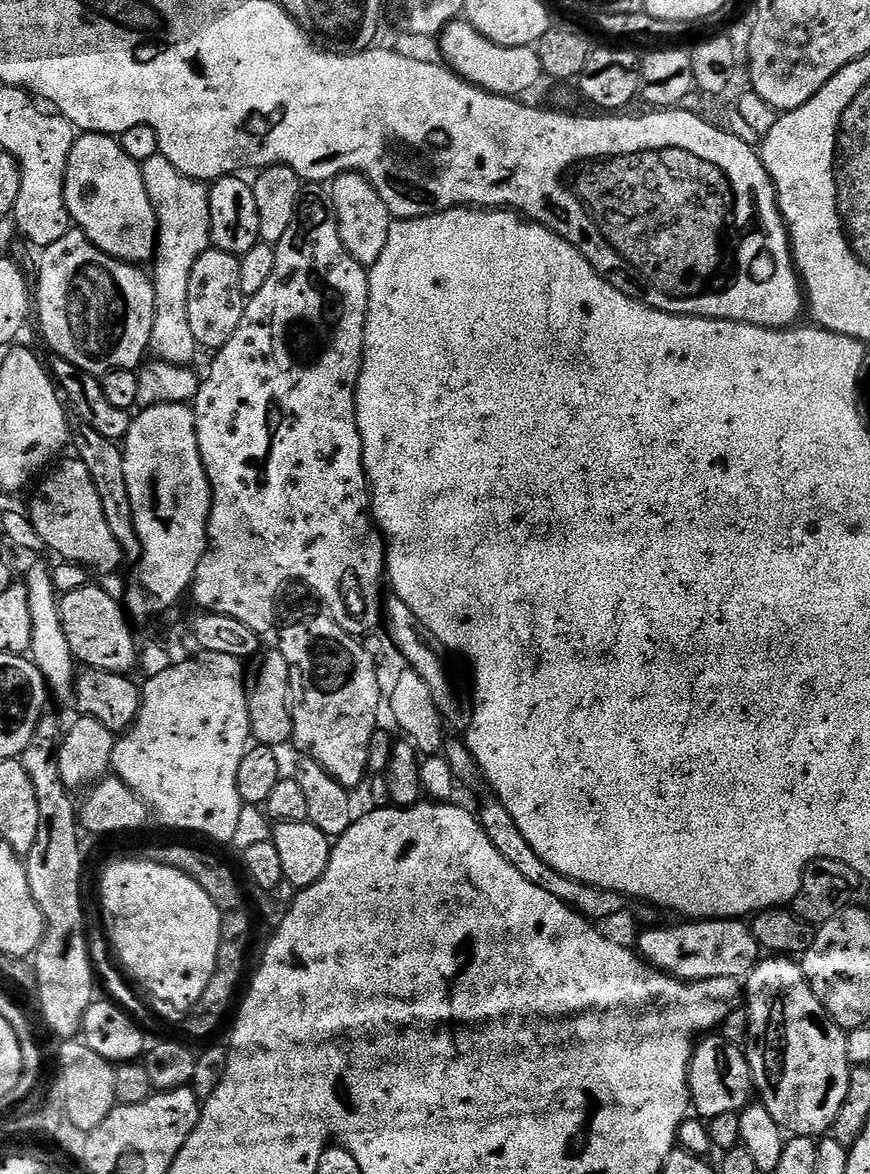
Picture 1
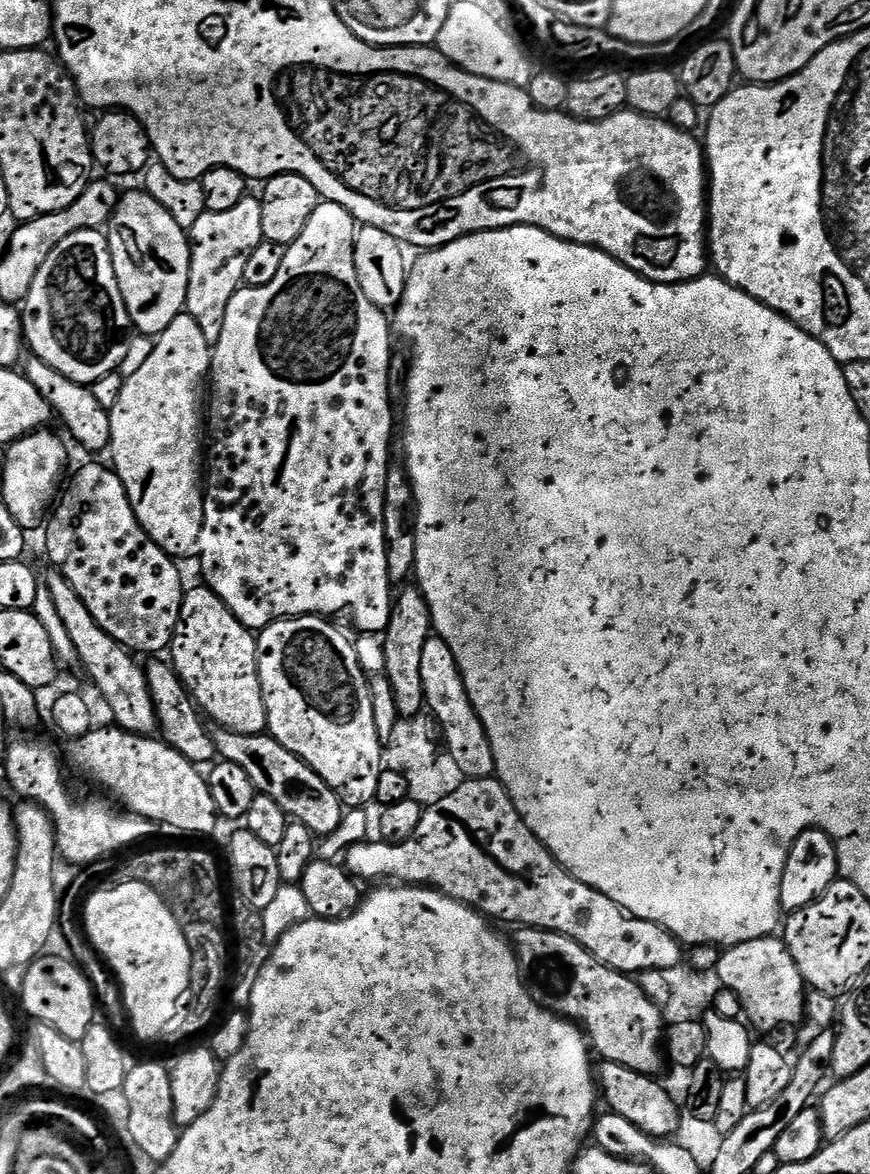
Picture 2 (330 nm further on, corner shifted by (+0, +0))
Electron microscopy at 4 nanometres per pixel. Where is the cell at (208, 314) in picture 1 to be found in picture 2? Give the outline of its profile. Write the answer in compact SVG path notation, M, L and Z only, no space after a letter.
M249 194L242 198L236 206L230 210L218 210L217 212L204 211L202 218L194 222L190 230L190 282L186 286L186 302L184 307L186 314L198 322L202 334L206 334L209 344L215 345L218 338L222 338L222 326L226 323L226 306L230 306L230 298L238 289L245 287L244 275L246 274L246 258L264 241L262 234L262 206L255 195Z

